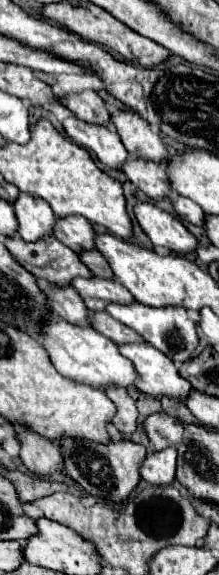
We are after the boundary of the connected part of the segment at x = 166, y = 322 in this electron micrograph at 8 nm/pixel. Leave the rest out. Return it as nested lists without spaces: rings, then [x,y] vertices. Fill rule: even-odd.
[[[134,302],[130,306],[122,306],[122,304],[108,304],[106,312],[120,320],[122,324],[130,326],[132,330],[136,330],[138,334],[144,336],[144,340],[148,344],[152,344],[154,348],[158,348],[160,352],[164,352],[170,360],[174,360],[176,364],[188,362],[192,360],[194,350],[198,348],[198,332],[196,332],[196,324],[188,318],[186,310],[180,308],[168,308],[168,310],[160,310],[160,308],[148,308],[140,302]]]

